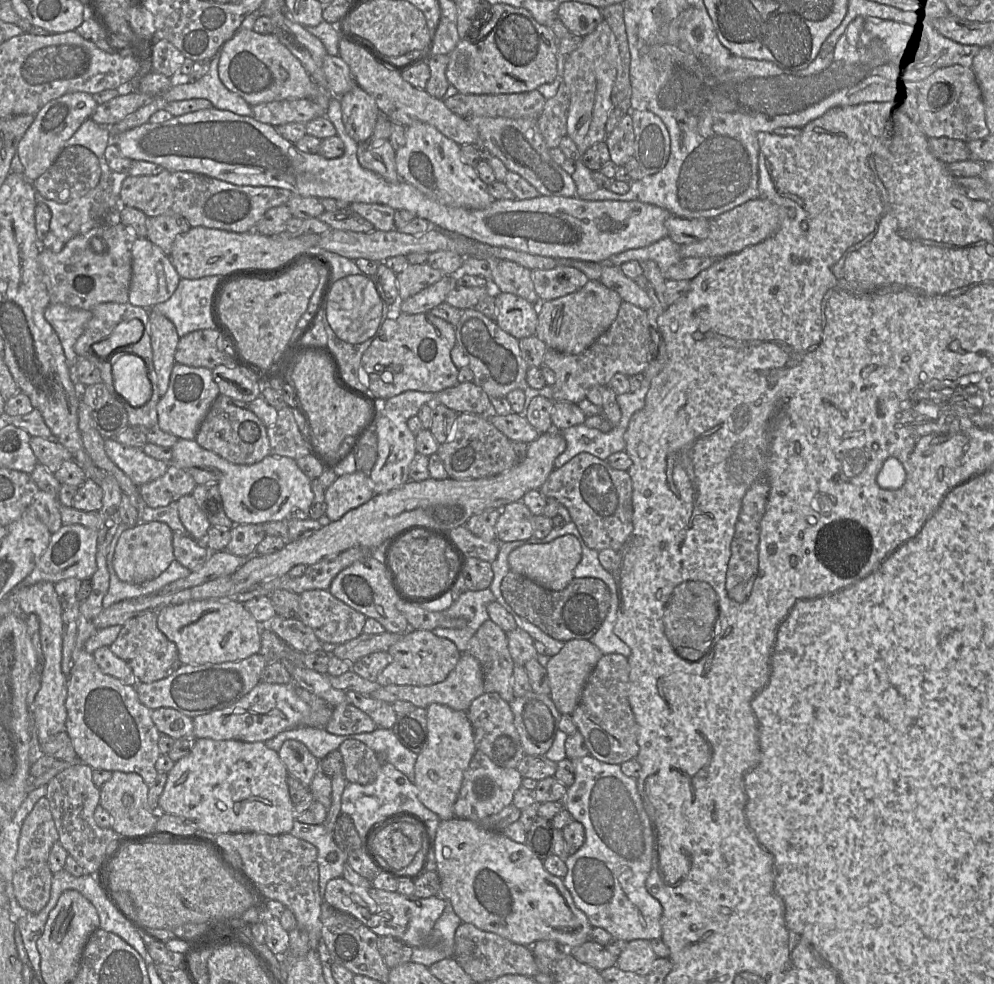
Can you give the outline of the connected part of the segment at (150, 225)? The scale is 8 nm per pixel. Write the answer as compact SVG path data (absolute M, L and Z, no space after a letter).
M158 215L147 217L147 238L169 256L177 235L187 232L191 226L180 215Z

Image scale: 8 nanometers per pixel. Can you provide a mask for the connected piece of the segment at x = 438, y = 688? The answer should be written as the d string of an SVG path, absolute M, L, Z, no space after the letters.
M461 654L455 668L442 682L429 686L387 685L381 686L371 694L374 699L390 704L395 701L408 701L416 707L427 708L432 703L446 705L454 710L467 711L474 699L485 693L484 677L478 660L470 654Z

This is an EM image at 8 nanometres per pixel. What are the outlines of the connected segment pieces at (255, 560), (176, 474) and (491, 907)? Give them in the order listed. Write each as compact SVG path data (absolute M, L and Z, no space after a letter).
M551 430L528 444L523 462L508 471L481 479L408 481L402 486L383 494L375 494L368 502L348 511L339 520L322 526L312 535L289 541L279 551L246 557L247 561L231 575L239 586L252 586L264 579L287 574L296 565L312 565L330 555L350 548L377 550L383 541L395 531L413 525L426 525L452 530L464 526L475 514L485 510L502 509L507 504L522 501L530 490L539 489L555 469L555 459L566 449L561 430Z
M168 463L163 476L139 486L139 491L147 506L158 508L192 494L196 485L194 478L186 470Z
M454 817L439 823L434 849L436 872L440 878L437 896L449 900L462 922L528 947L539 940L553 940L569 950L590 941L588 938L593 926L575 905L563 879L549 873L543 861L525 843L511 840L501 831L487 830L477 822Z

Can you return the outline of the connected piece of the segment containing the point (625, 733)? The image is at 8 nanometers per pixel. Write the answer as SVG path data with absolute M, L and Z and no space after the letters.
M604 654L589 675L580 701L571 714L594 758L608 764L636 759L639 752L638 724L628 700L630 666L622 654Z

